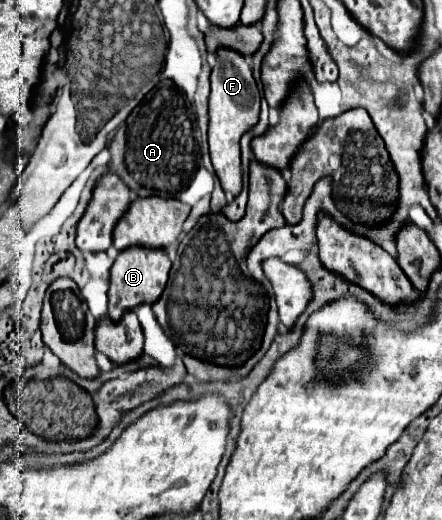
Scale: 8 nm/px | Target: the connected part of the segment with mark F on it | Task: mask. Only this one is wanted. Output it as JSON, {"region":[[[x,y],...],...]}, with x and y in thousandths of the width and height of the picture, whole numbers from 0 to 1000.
{"region":[[[498,88],[489,96],[489,119],[480,127],[475,165],[480,165],[480,177],[471,188],[475,304],[480,304],[480,319],[489,327],[489,338],[498,342],[502,362],[534,377],[548,362],[543,262],[584,235],[588,181],[584,181],[584,165],[575,158],[575,146],[557,112],[543,100],[511,88]]]}

